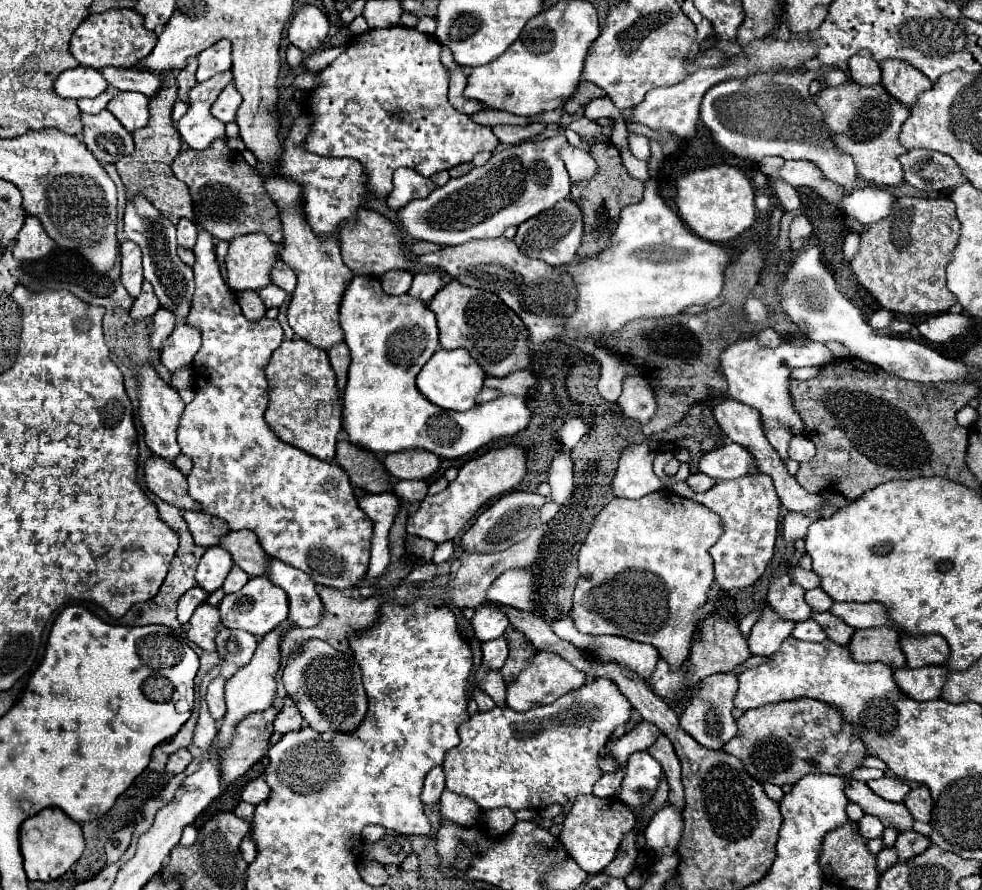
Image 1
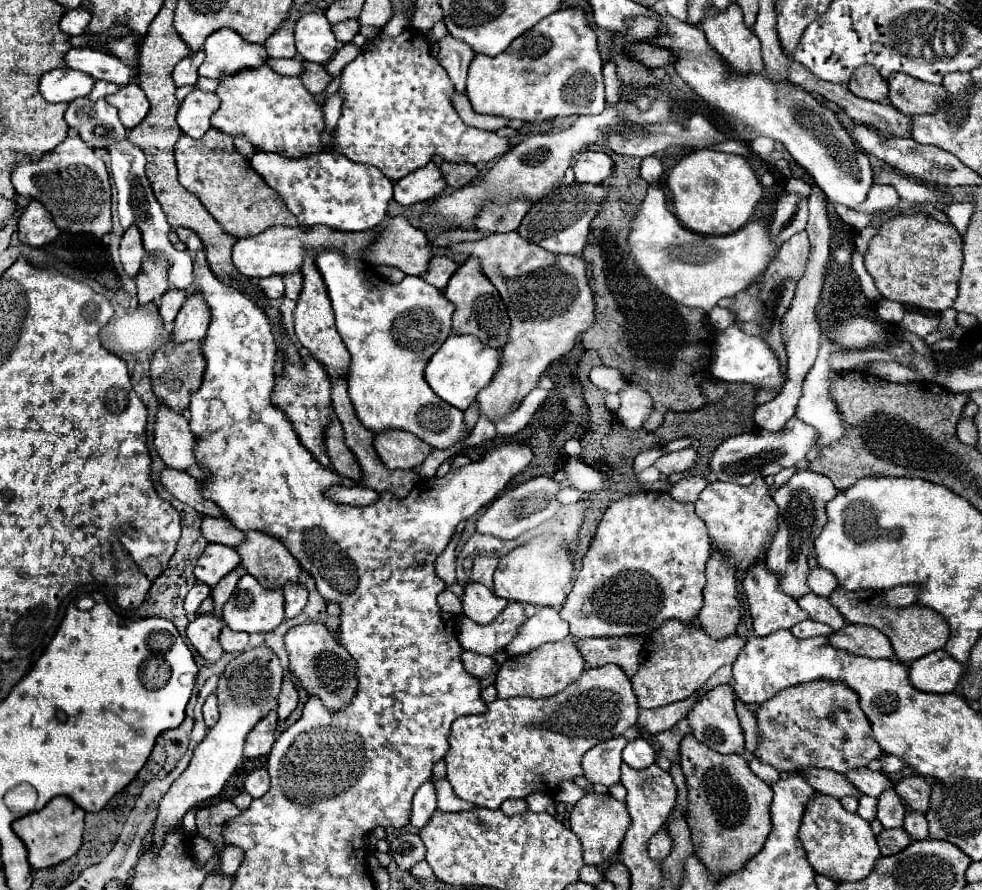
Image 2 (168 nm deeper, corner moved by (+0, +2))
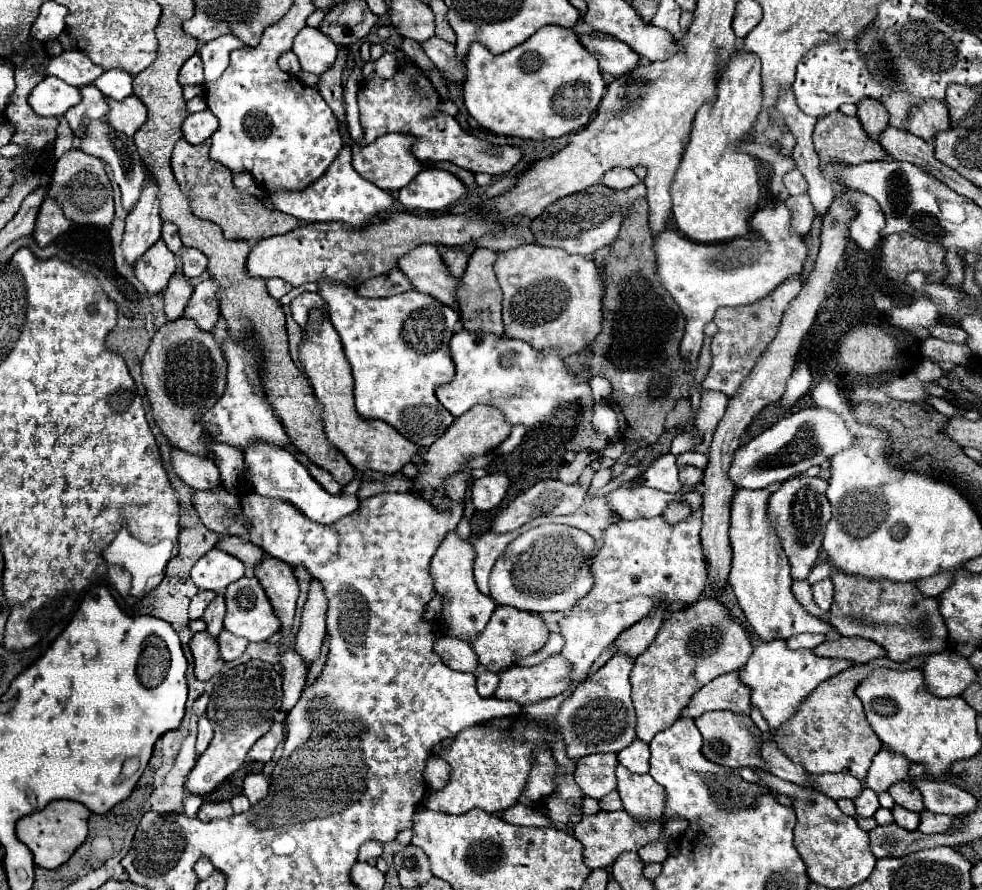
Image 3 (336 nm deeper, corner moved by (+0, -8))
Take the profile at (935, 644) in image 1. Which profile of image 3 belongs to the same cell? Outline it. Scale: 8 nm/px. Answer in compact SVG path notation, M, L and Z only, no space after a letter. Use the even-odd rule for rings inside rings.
M831 570L831 582L835 584L835 602L829 610L829 622L837 628L841 636L857 636L877 642L885 648L887 656L895 662L905 662L919 654L935 654L947 648L947 628L939 612L937 598L923 598L915 582L891 582L891 580L871 580L853 574L843 574L841 570Z

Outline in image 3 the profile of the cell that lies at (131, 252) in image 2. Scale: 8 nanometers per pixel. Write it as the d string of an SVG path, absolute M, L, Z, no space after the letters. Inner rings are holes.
M149 174L145 178L145 186L141 190L139 202L131 208L125 234L123 234L123 256L129 264L135 264L139 256L147 252L161 238L161 216L159 216L159 200L157 200L157 182Z

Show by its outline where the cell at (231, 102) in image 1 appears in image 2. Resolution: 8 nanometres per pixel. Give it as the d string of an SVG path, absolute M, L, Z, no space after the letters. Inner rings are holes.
M267 64L249 70L241 70L235 76L225 76L215 92L221 98L219 110L211 116L211 126L225 132L225 134L245 134L251 144L257 150L267 150L267 152L279 152L283 156L305 156L305 154L315 154L321 152L321 132L323 132L323 112L319 102L313 98L313 94L307 92L307 88L301 84L299 78L291 76L279 76L275 74Z

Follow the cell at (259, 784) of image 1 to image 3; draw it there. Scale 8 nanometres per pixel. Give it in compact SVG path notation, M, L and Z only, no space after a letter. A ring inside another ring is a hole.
M249 774L243 782L243 794L249 798L251 804L257 804L261 798L267 796L269 782L263 774Z

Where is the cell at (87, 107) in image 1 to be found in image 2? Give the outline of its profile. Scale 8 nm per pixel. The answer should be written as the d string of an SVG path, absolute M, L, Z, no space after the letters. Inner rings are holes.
M95 82L95 88L93 88L93 92L89 94L89 98L91 100L99 100L99 98L105 98L105 96L109 96L109 94L115 94L119 90L119 86L115 86L115 84L111 84L111 82Z

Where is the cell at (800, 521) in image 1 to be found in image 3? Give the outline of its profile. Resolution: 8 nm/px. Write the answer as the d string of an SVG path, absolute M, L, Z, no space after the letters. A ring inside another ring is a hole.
M795 476L791 480L785 480L781 484L781 488L777 492L773 492L769 498L771 518L777 522L777 536L791 562L791 576L795 580L807 578L807 574L811 572L811 568L819 556L825 524L831 518L831 506L825 496L825 490L827 490L827 482L819 476L815 476L815 478Z

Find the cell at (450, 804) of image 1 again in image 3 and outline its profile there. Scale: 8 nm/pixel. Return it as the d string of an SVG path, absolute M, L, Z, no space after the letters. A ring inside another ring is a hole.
M429 756L423 776L425 776L425 782L429 784L431 790L441 790L449 782L451 766L441 756Z

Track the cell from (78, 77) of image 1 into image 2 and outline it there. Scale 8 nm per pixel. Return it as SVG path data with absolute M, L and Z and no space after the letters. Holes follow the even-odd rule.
M55 68L43 74L39 82L39 90L49 102L73 102L75 98L83 98L91 94L95 80L83 72L75 72L73 68Z

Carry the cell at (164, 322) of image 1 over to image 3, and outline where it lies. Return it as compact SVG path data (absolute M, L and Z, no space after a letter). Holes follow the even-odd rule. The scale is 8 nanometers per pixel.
M177 272L175 276L171 276L171 282L167 284L165 294L165 314L167 320L177 320L183 316L183 310L193 294L193 286L189 284L187 278L181 278L183 274Z

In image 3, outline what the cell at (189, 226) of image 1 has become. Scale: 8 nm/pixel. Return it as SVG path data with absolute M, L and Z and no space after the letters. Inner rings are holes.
M185 248L181 258L181 270L187 278L197 278L207 270L207 256L197 248Z

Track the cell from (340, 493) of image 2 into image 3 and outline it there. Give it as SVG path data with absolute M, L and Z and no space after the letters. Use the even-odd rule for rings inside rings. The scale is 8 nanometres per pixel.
M255 440L247 446L245 450L245 482L247 486L261 496L267 498L279 498L289 502L291 506L295 506L301 514L305 514L309 520L317 522L317 524L325 524L331 526L335 524L339 518L353 514L359 508L359 500L357 496L333 496L327 494L307 472L307 468L295 458L295 452L291 448L283 448L283 446L275 446L273 442L263 442L263 440Z

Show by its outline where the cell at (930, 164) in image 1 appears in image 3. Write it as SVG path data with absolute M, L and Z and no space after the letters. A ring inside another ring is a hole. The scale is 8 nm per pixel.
M835 110L821 120L817 120L815 130L813 130L813 144L815 152L819 154L821 162L831 162L839 160L845 164L859 164L859 162L871 162L871 160L885 160L889 158L881 146L871 142L861 126L861 122L855 116L847 116L841 110Z

